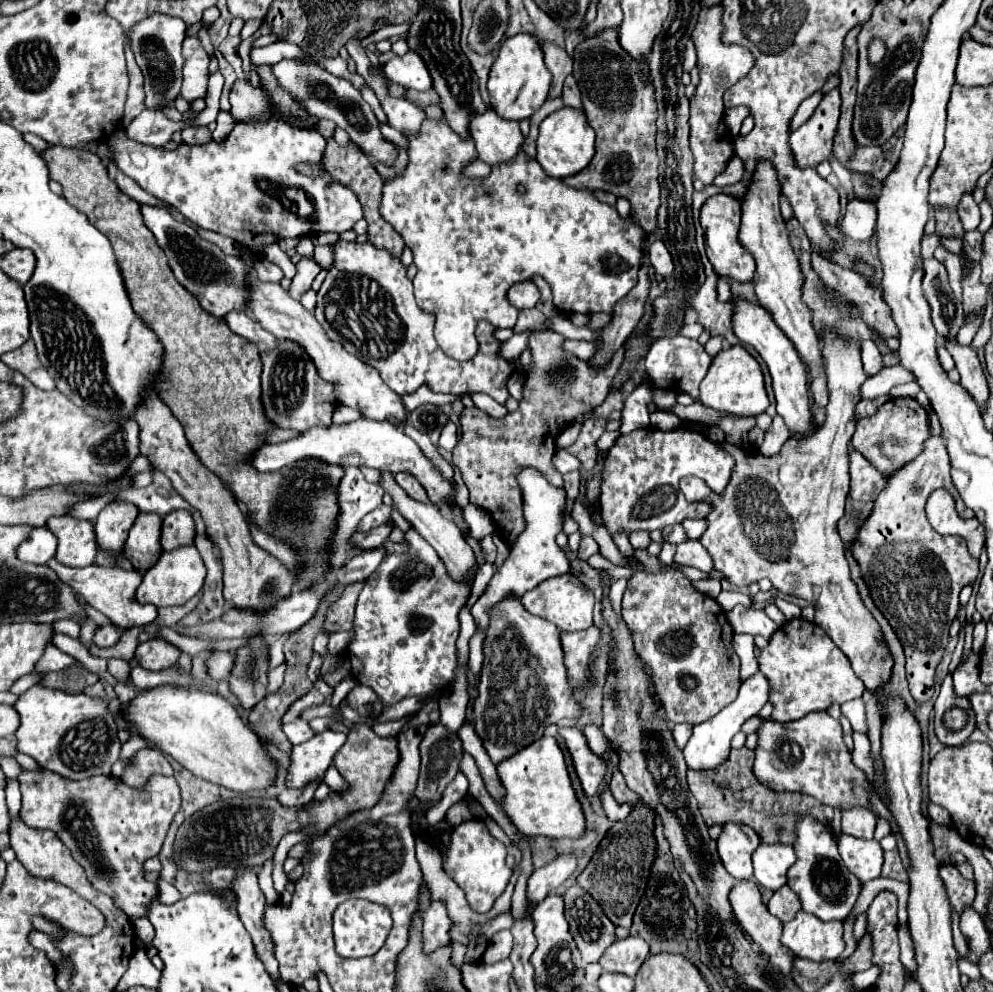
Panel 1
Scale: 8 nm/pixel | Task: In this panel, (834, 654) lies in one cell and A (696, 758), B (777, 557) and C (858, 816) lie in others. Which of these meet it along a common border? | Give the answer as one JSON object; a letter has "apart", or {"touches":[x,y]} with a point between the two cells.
{"A":{"touches":[769,683]},"B":{"touches":[842,651]},"C":"apart"}

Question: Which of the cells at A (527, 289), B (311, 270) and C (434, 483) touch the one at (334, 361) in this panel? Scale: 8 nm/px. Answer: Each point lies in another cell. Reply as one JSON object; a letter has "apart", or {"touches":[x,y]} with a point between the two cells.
{"A":"apart","B":{"touches":[292,296]},"C":{"touches":[375,420]}}

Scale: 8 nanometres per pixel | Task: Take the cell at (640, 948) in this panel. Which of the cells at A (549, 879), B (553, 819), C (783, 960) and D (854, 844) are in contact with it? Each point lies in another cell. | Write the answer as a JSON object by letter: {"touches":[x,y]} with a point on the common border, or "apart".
{"A":"apart","B":"apart","C":"apart","D":"apart"}

